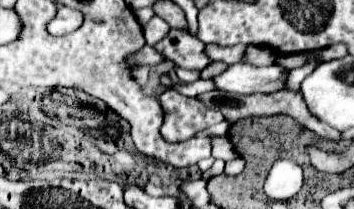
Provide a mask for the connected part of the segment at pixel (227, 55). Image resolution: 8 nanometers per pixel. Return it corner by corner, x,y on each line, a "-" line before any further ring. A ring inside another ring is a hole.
206,46
206,50
210,52
210,58
212,58
212,60
222,60
222,62
226,62
226,64
244,62
244,54
246,54
246,48
240,48
240,46
232,46
232,48

